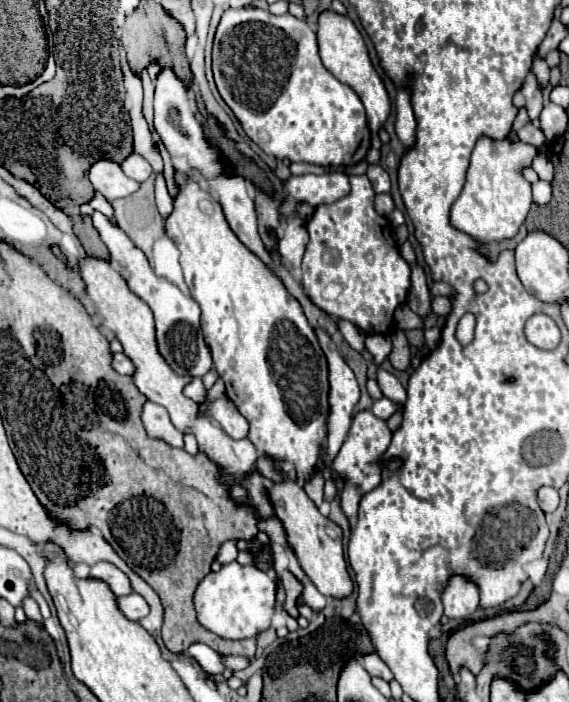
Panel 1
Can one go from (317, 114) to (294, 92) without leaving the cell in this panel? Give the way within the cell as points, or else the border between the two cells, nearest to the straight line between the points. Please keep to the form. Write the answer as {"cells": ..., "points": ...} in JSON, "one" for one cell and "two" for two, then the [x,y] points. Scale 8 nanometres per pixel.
{"cells":"one","points":[[315,115]]}

